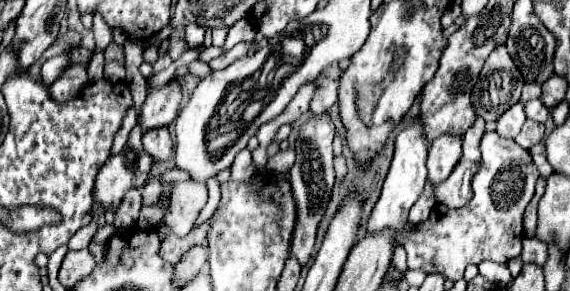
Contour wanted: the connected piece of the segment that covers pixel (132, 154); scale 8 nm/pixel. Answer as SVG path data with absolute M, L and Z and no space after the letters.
M135 126L125 148L119 154L113 154L95 178L93 194L99 206L103 210L115 210L129 188L141 188L147 182L151 164L151 158L143 154L141 130Z

